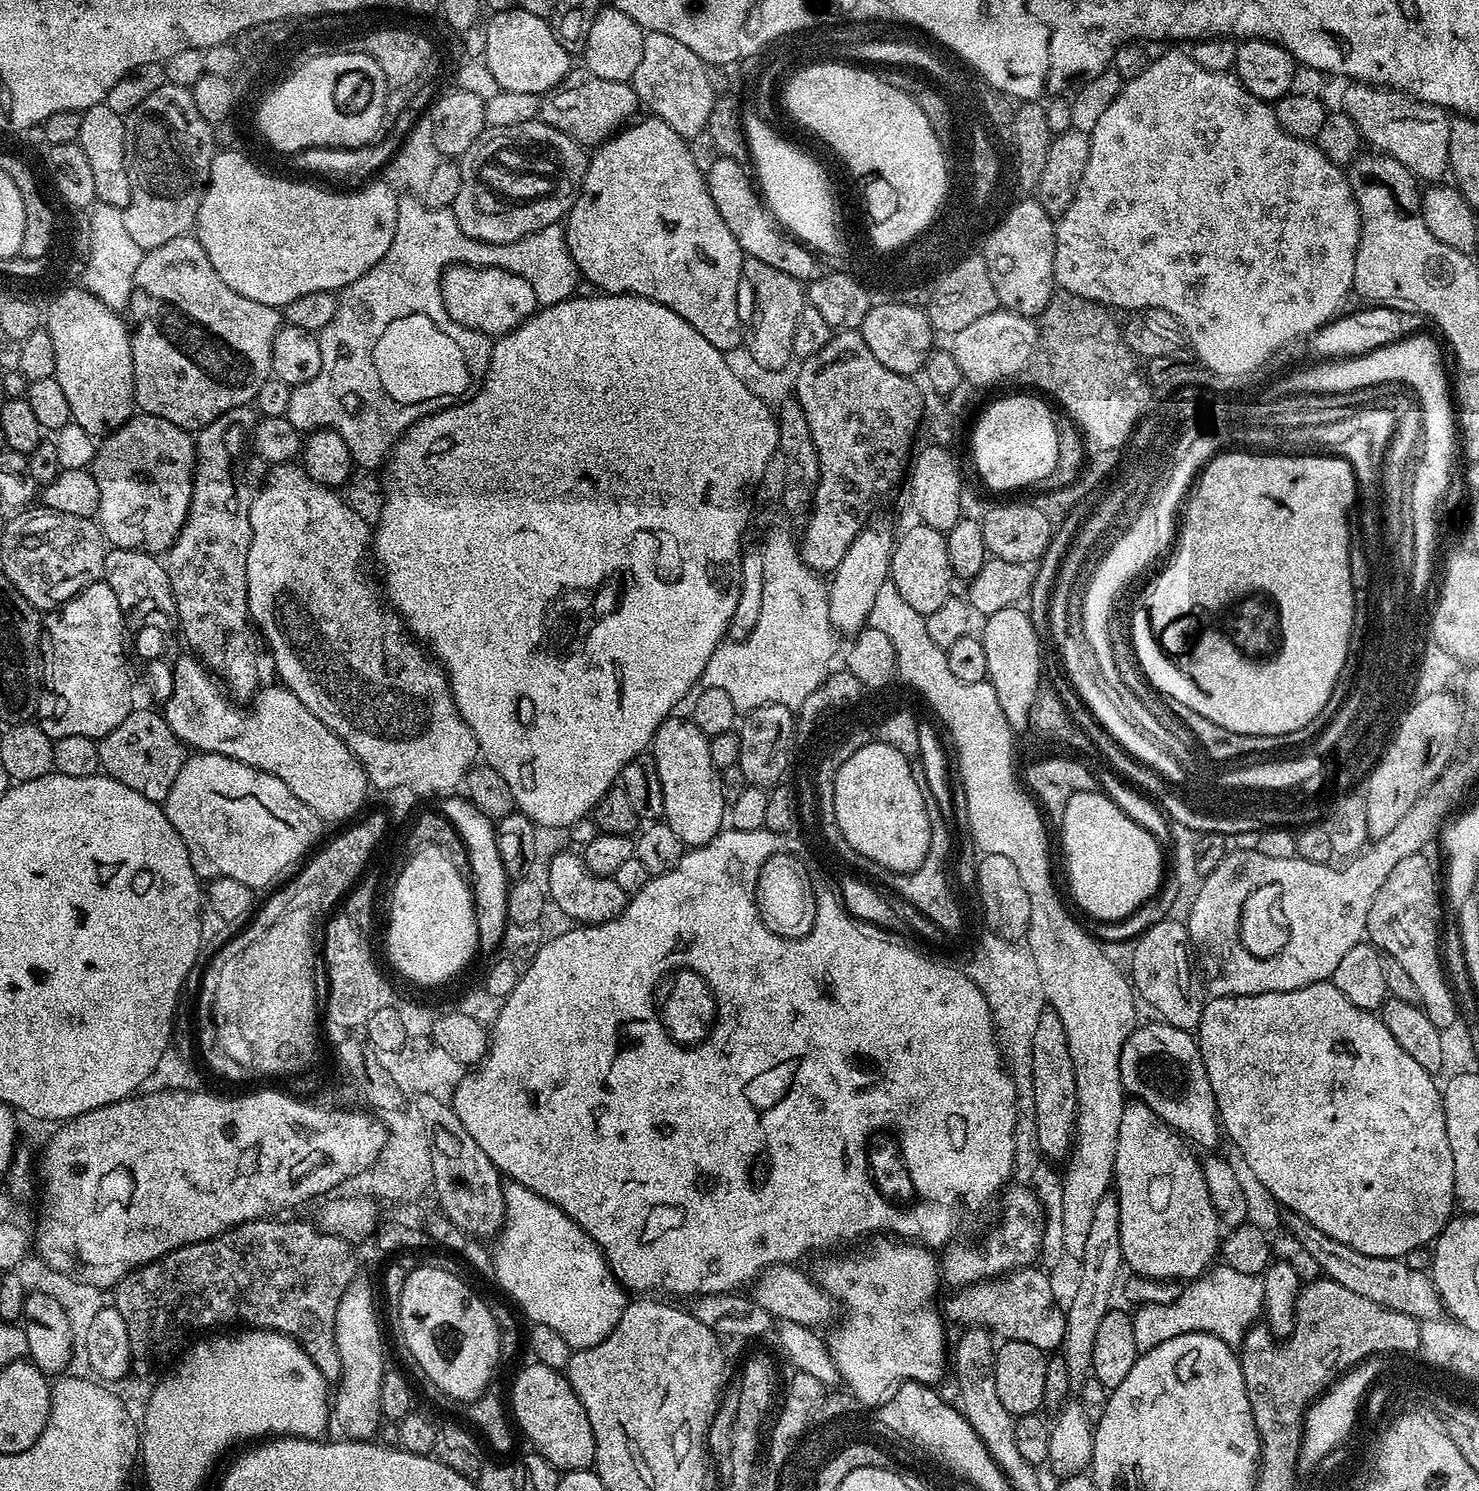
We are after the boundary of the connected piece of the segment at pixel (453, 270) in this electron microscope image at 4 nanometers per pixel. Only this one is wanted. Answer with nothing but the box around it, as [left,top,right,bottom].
[440,264,538,338]

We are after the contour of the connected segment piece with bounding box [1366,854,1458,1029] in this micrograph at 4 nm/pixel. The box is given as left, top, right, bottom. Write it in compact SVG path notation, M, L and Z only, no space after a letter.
M1427 855L1402 858L1390 878L1382 882L1368 915L1367 939L1390 958L1398 958L1402 970L1410 974L1418 989L1418 1001L1425 1014L1438 1029L1457 1023L1457 998L1448 984L1441 963L1442 923L1440 924L1440 888L1436 885L1436 872Z

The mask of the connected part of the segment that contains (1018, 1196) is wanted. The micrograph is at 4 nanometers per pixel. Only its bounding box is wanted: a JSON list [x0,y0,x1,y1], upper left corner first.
[942,1182,1044,1290]

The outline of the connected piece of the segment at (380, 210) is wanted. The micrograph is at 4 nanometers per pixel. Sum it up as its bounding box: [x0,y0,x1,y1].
[194,151,400,310]

